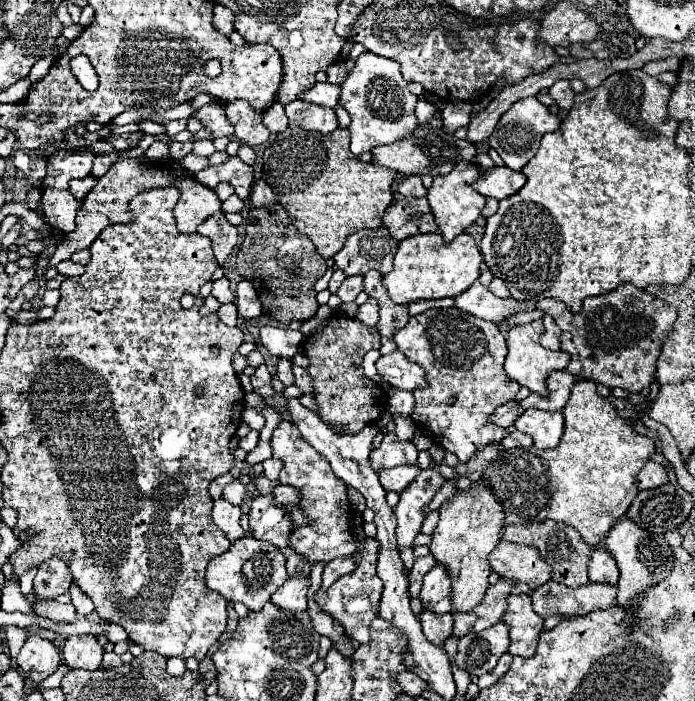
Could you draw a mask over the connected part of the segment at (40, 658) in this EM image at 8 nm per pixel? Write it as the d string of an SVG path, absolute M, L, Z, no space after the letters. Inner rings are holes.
M29 633L25 645L17 655L17 665L31 681L41 681L49 677L61 663L59 651L55 645L37 633Z

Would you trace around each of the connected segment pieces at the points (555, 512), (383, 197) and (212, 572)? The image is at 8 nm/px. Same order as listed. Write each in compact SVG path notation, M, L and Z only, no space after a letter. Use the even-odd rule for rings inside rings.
M587 379L571 387L571 395L563 407L563 417L565 417L565 431L557 447L513 449L513 451L527 451L519 455L513 453L509 455L503 449L499 459L495 459L485 467L481 479L491 487L495 499L501 503L505 511L505 525L541 523L545 519L553 519L575 527L587 545L597 547L599 543L603 543L607 529L613 525L613 521L617 521L617 517L623 517L627 513L629 503L639 493L635 487L635 475L655 453L657 447L653 439L635 433L621 417L617 417L615 407L605 397L597 395L595 383Z
M341 127L327 135L301 129L285 129L283 133L277 133L275 141L269 143L263 153L263 173L263 179L273 187L277 201L289 209L289 217L293 219L295 227L299 227L299 231L315 243L319 255L325 259L333 257L353 231L381 227L381 217L387 205L393 201L391 185L397 177L397 171L393 169L363 163L361 159L353 157L349 151L349 129Z
M241 537L231 543L229 551L209 561L205 581L209 589L223 595L227 601L239 601L247 609L259 611L269 601L273 591L277 591L287 581L285 557L273 543L255 537Z

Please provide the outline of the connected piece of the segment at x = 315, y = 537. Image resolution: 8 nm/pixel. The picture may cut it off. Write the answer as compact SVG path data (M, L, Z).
M281 421L277 431L273 431L271 437L273 457L283 461L283 469L279 473L279 481L291 487L297 487L301 493L301 511L307 519L311 519L311 525L293 527L289 533L289 549L297 555L303 555L311 565L323 563L337 557L349 557L357 551L357 541L351 535L351 515L353 507L347 497L347 485L337 479L329 467L329 461L317 453L299 433L297 425L291 421Z

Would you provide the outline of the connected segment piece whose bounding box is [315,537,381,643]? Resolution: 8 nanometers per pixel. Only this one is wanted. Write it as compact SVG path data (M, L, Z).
M365 537L363 541L359 541L359 555L361 561L357 565L357 569L349 575L339 577L329 589L319 589L315 599L319 603L319 607L323 611L327 611L333 619L337 619L345 633L355 639L357 643L367 643L369 641L369 623L377 617L377 603L381 599L381 579L377 579L375 573L375 565L377 565L377 557L379 557L379 541L375 537Z

